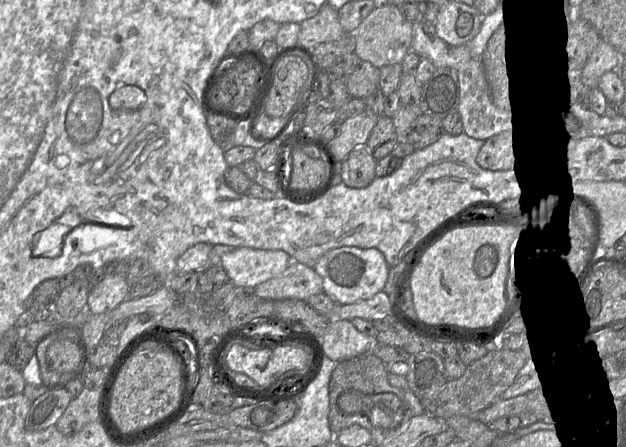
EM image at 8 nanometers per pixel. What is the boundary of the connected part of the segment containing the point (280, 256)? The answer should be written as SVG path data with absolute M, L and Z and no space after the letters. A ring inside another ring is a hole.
M236 247L221 258L229 281L240 290L251 291L257 285L284 272L293 261L283 250Z

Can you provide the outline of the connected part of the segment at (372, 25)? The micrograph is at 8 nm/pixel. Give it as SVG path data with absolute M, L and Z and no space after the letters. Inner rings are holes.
M380 2L360 23L356 32L355 53L361 61L368 61L378 68L401 63L405 55L412 50L413 22L403 15L400 6Z

